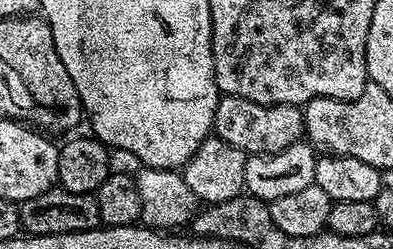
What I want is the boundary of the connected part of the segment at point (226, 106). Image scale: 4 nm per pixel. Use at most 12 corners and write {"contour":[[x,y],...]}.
{"contour":[[222,96],[213,135],[276,154],[306,131],[297,104]]}

